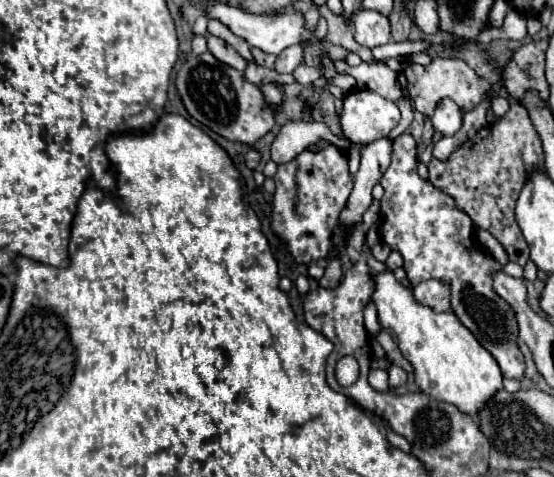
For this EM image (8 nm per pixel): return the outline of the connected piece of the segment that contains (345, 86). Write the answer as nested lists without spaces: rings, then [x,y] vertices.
[[[336,75],[336,77],[332,79],[332,83],[334,83],[336,87],[340,87],[344,93],[356,89],[356,79],[350,77],[350,75]]]

